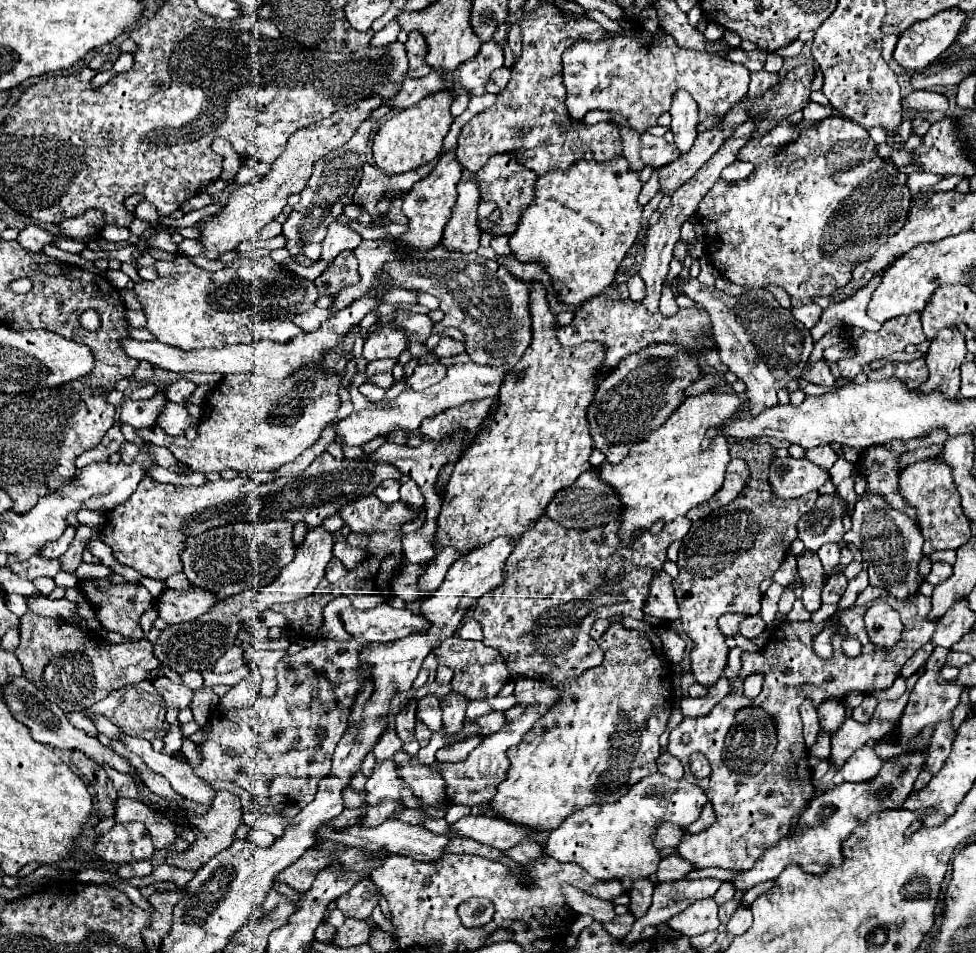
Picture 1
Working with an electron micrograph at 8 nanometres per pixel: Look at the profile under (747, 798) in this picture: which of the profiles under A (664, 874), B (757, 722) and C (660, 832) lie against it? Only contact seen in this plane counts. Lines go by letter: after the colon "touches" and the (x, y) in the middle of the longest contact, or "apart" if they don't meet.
A: touches (685, 860)
B: touches (728, 732)
C: touches (680, 839)

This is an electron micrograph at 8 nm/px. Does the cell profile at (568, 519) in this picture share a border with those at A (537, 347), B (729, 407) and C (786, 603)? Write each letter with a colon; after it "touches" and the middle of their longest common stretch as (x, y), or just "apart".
A: touches (564, 488)
B: touches (613, 488)
C: apart

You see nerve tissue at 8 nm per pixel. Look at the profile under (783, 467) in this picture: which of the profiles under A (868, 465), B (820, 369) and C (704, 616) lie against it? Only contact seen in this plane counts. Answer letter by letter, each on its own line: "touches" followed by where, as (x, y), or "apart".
A: apart
B: apart
C: touches (776, 492)

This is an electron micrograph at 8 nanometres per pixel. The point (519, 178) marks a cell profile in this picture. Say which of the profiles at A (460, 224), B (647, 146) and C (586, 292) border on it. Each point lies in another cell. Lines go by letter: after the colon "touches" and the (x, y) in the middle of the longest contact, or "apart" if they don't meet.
A: touches (478, 185)
B: apart
C: touches (527, 207)

